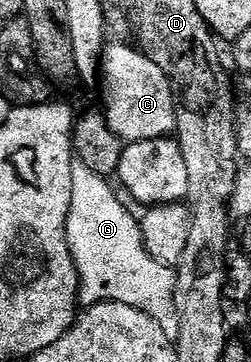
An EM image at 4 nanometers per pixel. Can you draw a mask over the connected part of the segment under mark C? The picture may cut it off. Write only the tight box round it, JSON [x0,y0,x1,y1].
[99,41,177,142]

